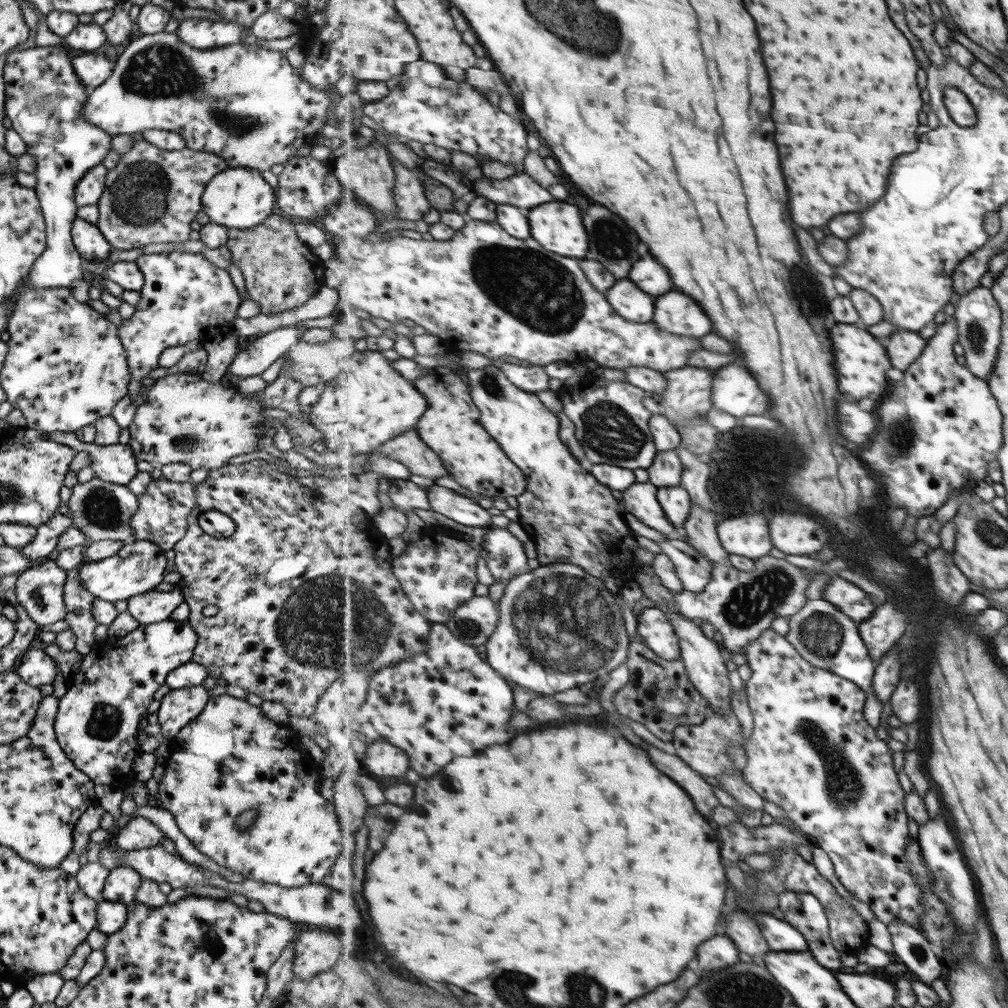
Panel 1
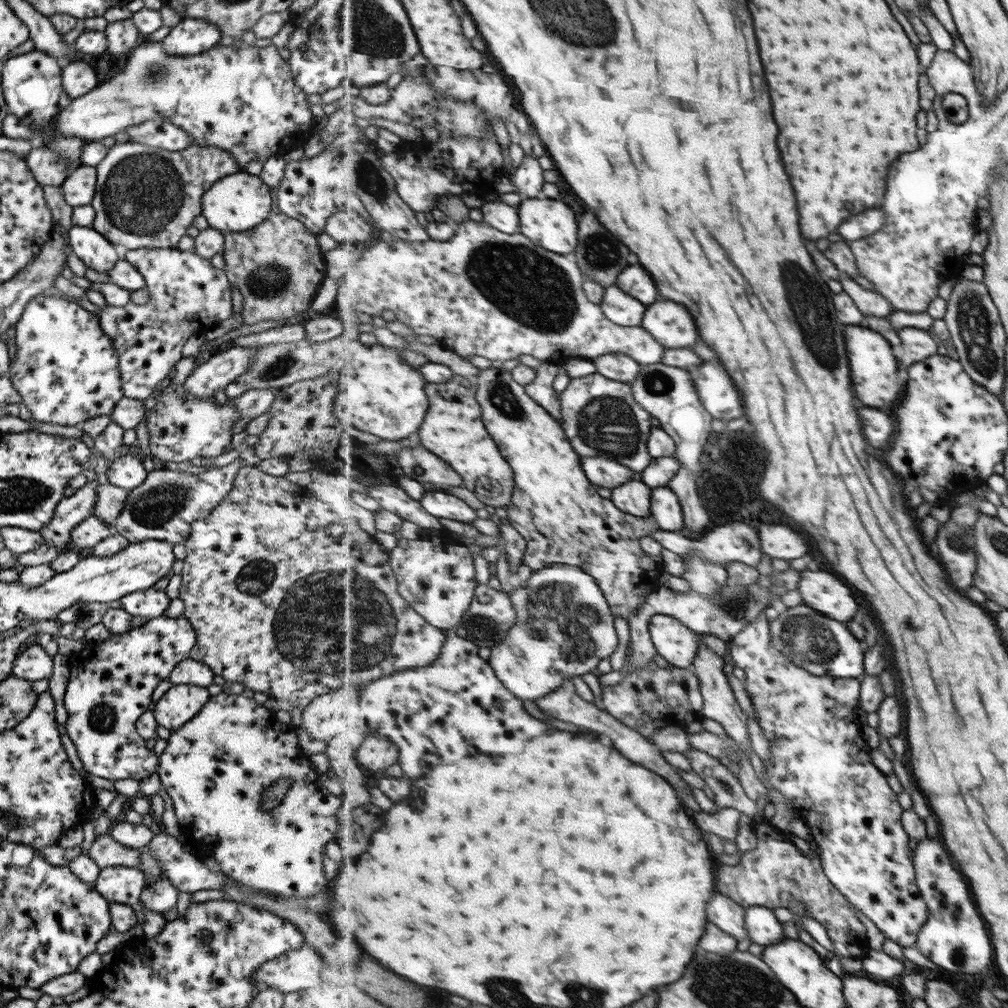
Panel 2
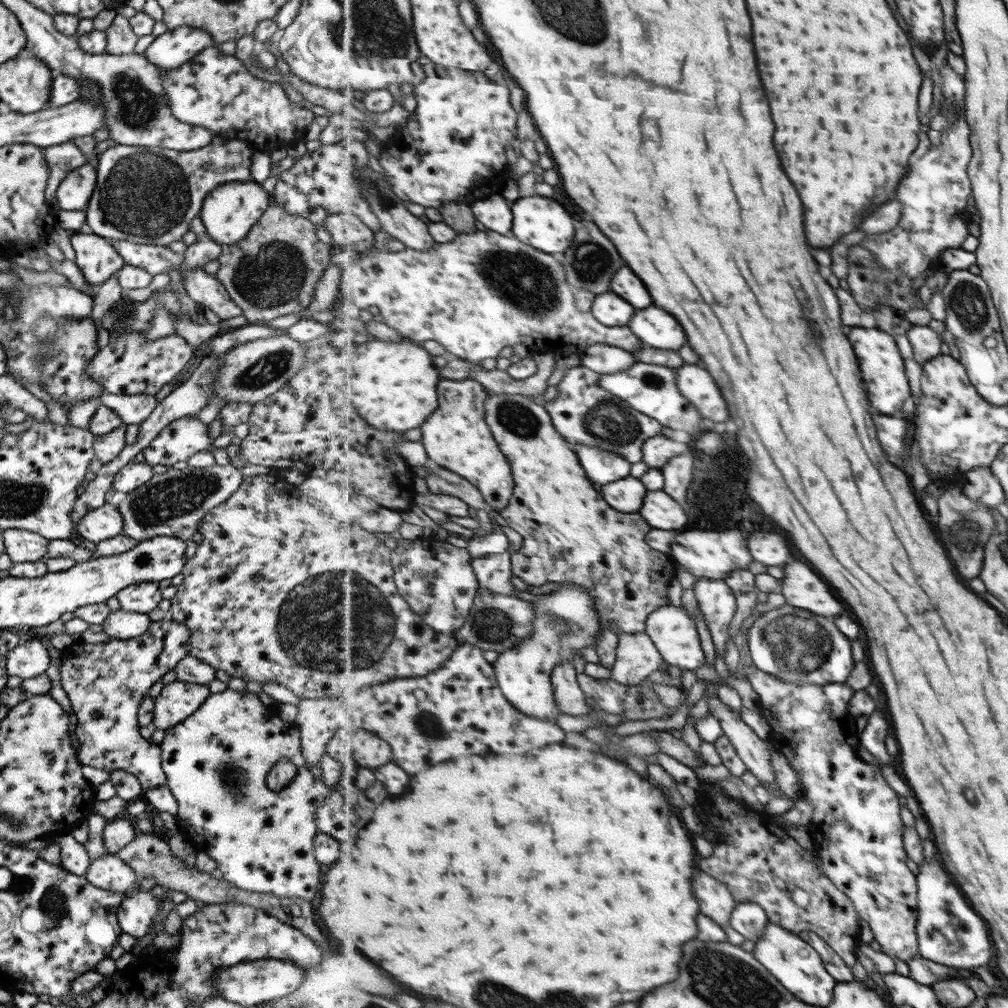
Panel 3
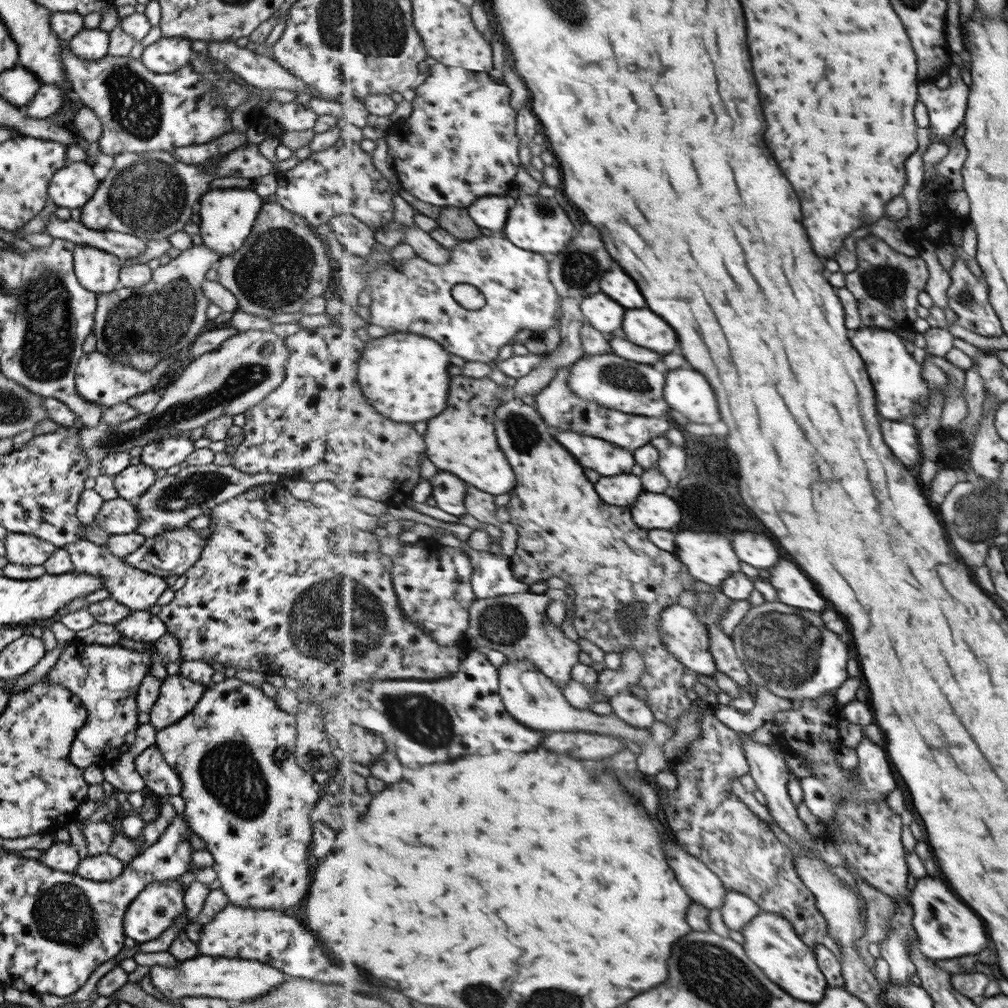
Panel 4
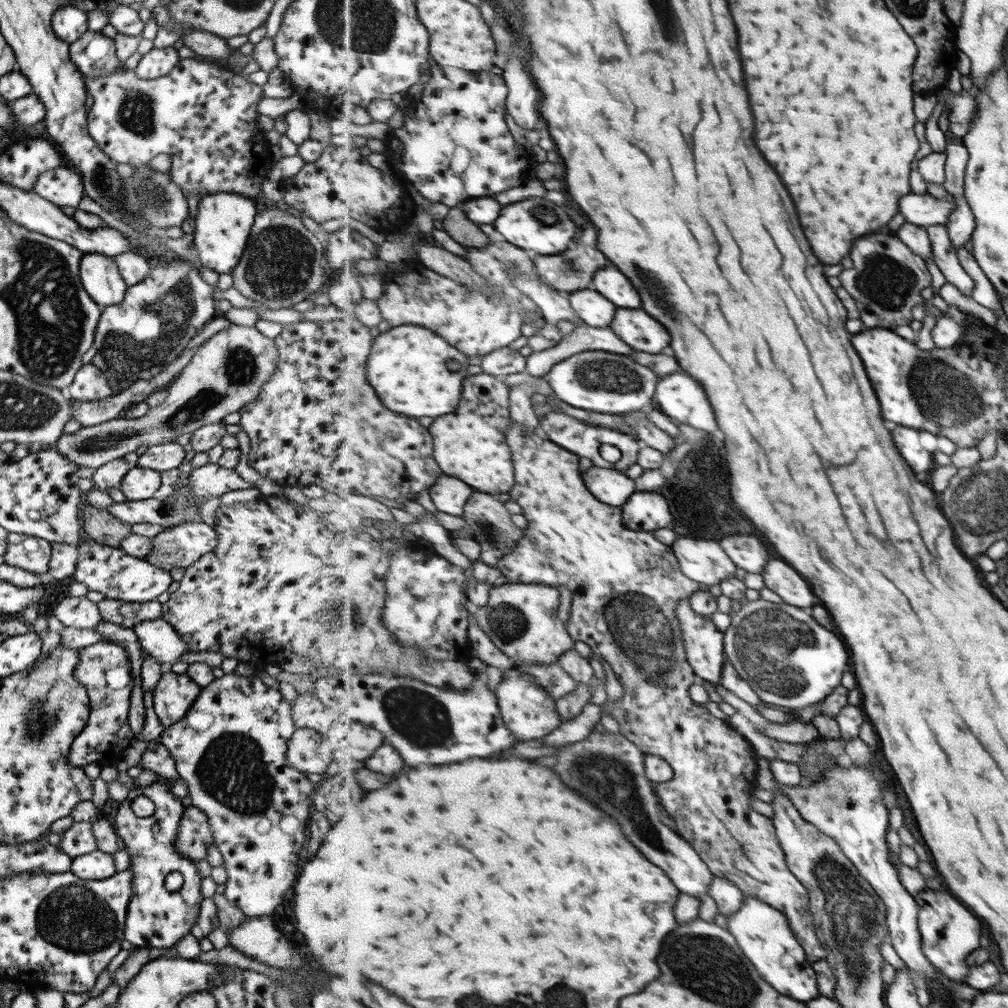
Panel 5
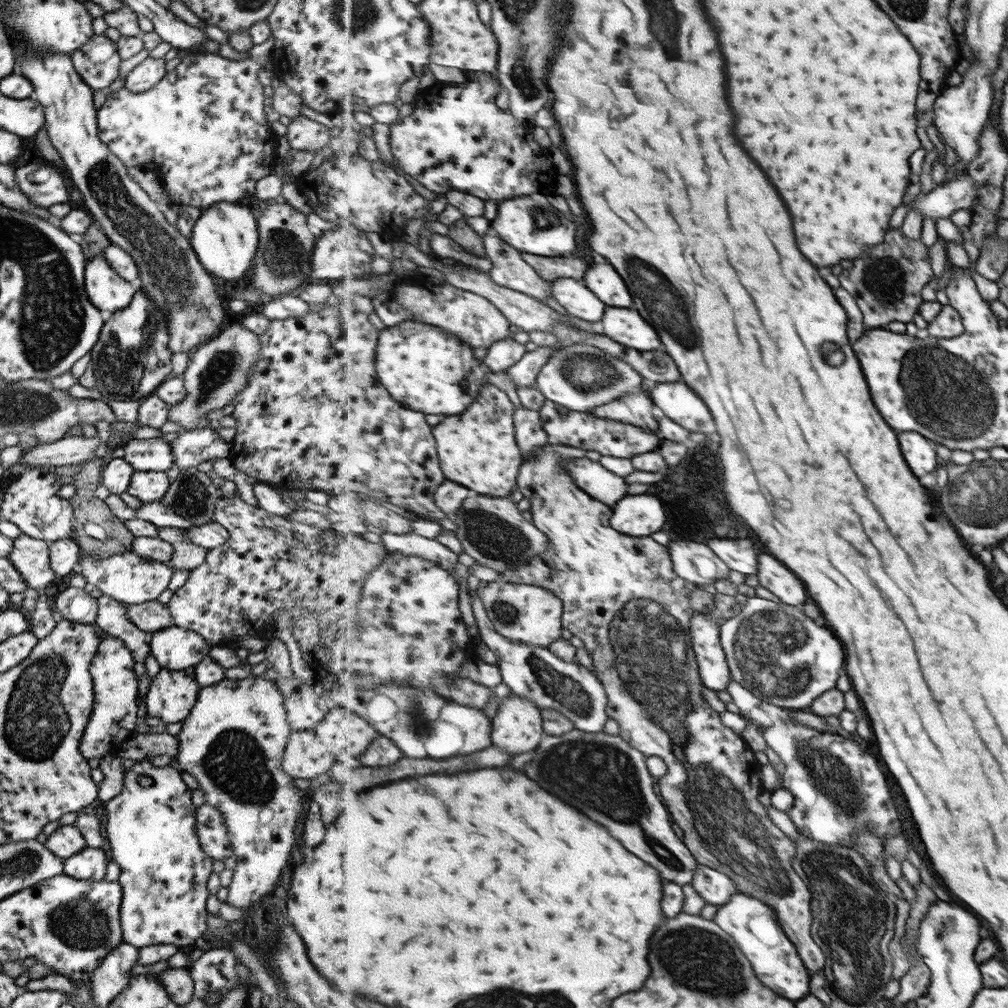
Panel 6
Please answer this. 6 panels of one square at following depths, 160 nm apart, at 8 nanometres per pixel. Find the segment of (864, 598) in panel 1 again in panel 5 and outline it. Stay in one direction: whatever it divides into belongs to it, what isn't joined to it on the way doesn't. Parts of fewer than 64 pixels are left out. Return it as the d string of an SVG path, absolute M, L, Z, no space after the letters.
M771 560L763 573L766 587L774 590L790 606L815 606L815 594L803 576L783 560Z

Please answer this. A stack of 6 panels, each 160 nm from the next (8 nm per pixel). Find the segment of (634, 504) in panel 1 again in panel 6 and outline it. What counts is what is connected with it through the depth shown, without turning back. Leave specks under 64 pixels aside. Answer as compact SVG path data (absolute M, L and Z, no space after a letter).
M589 458L566 460L565 468L569 470L573 482L579 482L577 486L583 486L587 494L599 498L609 506L615 506L629 492L629 484L625 482L625 478L613 474L611 470L603 468L599 462L593 462Z

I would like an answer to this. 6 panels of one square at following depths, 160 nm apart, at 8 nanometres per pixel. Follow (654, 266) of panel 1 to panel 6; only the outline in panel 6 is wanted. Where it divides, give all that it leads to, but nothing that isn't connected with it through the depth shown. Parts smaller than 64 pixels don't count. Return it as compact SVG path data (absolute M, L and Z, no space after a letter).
M597 264L589 268L585 276L585 284L607 305L633 306L633 296L625 284L625 280L617 274L617 270L611 264Z

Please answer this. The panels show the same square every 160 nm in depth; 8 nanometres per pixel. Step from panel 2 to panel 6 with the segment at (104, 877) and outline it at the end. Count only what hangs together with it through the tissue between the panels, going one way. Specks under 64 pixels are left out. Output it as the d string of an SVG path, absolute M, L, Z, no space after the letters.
M86 846L77 854L63 859L62 873L77 880L100 881L104 878L109 861L100 848Z

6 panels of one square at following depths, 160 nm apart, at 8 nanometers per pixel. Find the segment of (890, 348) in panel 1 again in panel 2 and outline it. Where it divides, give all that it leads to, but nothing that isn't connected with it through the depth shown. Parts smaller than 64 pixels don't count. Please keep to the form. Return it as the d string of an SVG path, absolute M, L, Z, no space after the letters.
M904 328L898 331L904 355L901 357L901 367L910 368L913 364L936 355L939 346L933 340L933 334L920 328Z

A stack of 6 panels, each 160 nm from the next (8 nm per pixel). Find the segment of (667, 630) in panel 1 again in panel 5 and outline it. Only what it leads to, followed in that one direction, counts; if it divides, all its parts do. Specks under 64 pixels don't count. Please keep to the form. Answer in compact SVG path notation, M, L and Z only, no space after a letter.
M689 599L679 602L678 616L684 649L694 671L713 686L721 684L727 662L724 633L717 629L713 618L697 614Z

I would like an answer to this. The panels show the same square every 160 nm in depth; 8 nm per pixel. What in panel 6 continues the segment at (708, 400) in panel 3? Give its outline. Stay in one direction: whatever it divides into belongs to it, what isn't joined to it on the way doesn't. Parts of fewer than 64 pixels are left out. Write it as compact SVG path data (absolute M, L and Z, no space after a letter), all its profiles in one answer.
M661 383L650 385L649 395L662 412L691 432L717 432L715 420L707 404L685 384Z

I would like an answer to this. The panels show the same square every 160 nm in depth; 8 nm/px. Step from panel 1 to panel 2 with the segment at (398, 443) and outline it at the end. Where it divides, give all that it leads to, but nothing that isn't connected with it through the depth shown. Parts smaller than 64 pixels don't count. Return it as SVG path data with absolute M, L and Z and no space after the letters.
M423 446L402 448L396 452L404 475L419 483L430 483L439 488L465 487L463 478L439 456Z

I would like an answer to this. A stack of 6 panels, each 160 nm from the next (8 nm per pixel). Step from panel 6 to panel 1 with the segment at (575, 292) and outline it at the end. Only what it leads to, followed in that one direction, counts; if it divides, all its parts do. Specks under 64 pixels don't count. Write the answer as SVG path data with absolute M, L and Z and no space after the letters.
M617 280L606 294L614 309L631 322L654 320L657 298L641 290L633 280Z

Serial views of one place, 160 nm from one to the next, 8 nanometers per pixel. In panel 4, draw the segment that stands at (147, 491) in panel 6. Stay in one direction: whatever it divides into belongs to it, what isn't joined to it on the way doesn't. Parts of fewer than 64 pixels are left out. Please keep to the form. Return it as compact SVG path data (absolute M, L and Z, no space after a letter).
M141 463L127 466L111 478L118 498L129 502L137 500L156 480L155 472Z

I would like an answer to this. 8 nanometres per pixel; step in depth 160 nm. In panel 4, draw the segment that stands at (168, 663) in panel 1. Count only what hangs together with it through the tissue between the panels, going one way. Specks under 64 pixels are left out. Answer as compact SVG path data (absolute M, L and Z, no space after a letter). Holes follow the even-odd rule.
M171 633L162 634L149 645L152 654L119 644L83 644L80 639L73 638L44 676L48 682L66 688L79 698L86 710L86 721L75 733L67 756L73 766L82 769L97 764L103 768L114 763L133 744L139 725L136 709L138 686L152 670L151 663L160 662L164 666L168 662L180 661L179 643ZM154 744L133 760L133 768L143 779L147 792L162 799L181 790L179 775L169 767Z

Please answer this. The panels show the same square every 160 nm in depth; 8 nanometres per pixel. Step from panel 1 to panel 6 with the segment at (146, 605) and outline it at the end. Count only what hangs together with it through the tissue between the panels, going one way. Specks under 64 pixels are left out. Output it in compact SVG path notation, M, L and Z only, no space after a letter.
M132 551L122 554L113 554L105 559L95 557L80 557L76 570L81 574L87 584L93 584L102 595L113 598L117 603L141 604L156 600L157 596L167 588L173 570L167 564L155 562L154 559L139 557Z

